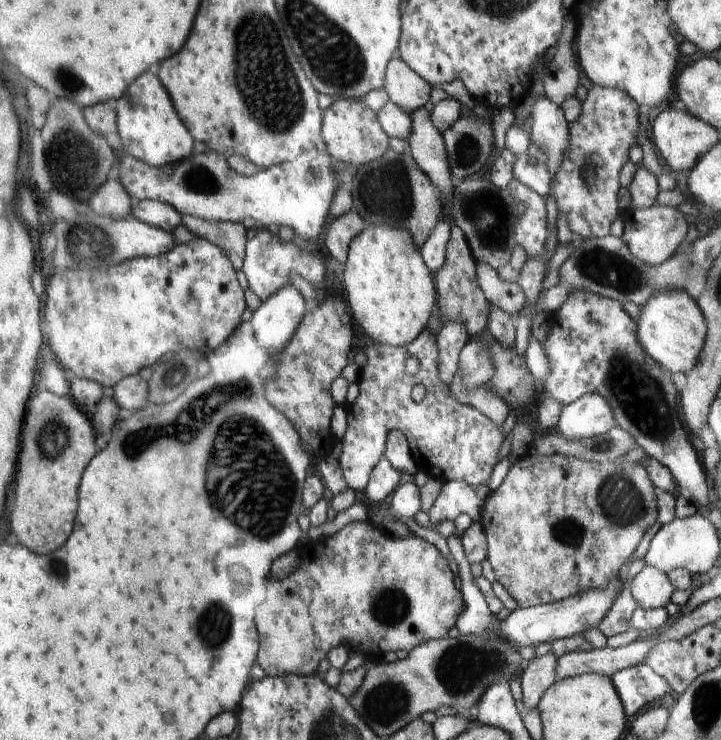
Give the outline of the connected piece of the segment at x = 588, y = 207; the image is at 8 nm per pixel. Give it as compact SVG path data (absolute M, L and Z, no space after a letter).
M594 85L588 90L587 97L581 104L580 118L570 125L571 149L568 158L562 163L556 175L557 208L566 213L569 228L577 240L602 238L610 235L610 226L618 214L618 175L622 165L629 159L629 150L637 144L639 129L638 104L623 90Z

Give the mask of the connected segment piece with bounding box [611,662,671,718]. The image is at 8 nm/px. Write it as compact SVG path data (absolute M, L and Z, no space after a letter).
M645 662L615 672L611 676L611 681L622 701L627 718L638 714L642 708L646 708L654 699L660 698L664 694L671 695L668 683Z

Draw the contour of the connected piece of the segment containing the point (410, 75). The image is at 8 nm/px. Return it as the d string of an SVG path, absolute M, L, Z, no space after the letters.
M397 55L388 61L383 89L396 106L409 114L424 107L431 92L428 83Z

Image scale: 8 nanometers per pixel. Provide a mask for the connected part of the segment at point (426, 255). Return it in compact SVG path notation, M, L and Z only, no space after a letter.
M442 220L438 221L432 234L422 245L422 252L420 252L422 260L426 263L428 270L431 270L433 276L444 266L446 247L452 226Z

